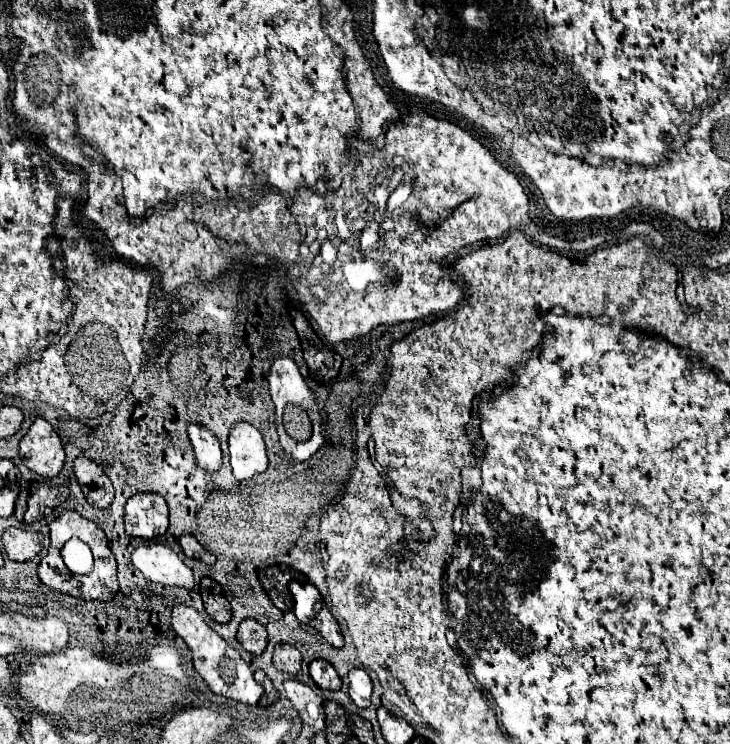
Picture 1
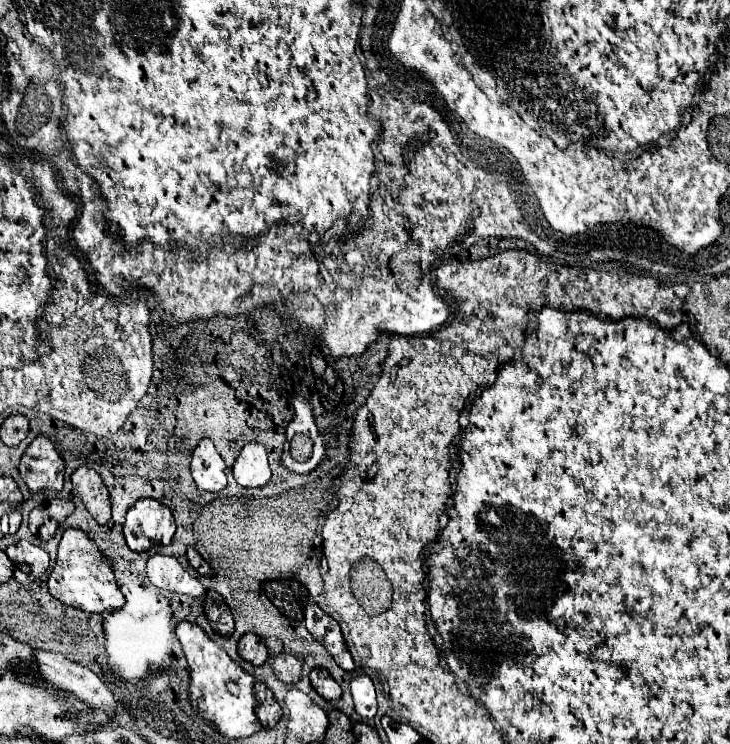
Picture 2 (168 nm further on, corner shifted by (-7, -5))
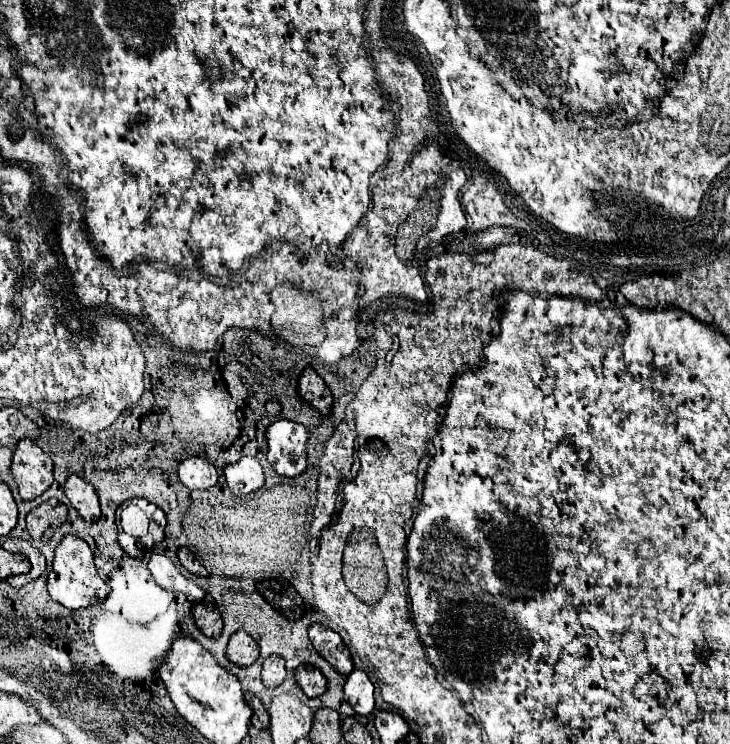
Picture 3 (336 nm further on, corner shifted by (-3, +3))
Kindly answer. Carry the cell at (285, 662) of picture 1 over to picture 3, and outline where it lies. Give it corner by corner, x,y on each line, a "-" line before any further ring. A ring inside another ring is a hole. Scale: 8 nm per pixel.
267,657
263,661
263,669
261,669
261,681
265,687
275,689
277,685
281,685
285,679
285,661
281,657

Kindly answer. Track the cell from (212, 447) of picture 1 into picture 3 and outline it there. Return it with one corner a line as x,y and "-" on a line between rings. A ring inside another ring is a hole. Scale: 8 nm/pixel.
187,457
179,465
179,479
187,489
209,489
217,483
217,469
203,457

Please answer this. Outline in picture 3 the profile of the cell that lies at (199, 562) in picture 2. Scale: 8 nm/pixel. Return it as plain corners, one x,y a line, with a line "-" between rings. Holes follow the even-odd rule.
181,547
181,549
177,551
177,557
179,557
179,563
181,563
189,573
193,573
193,575
197,575
197,577
205,577
205,575
207,575
207,569
195,559
195,555
191,555
191,551
187,551
187,547

